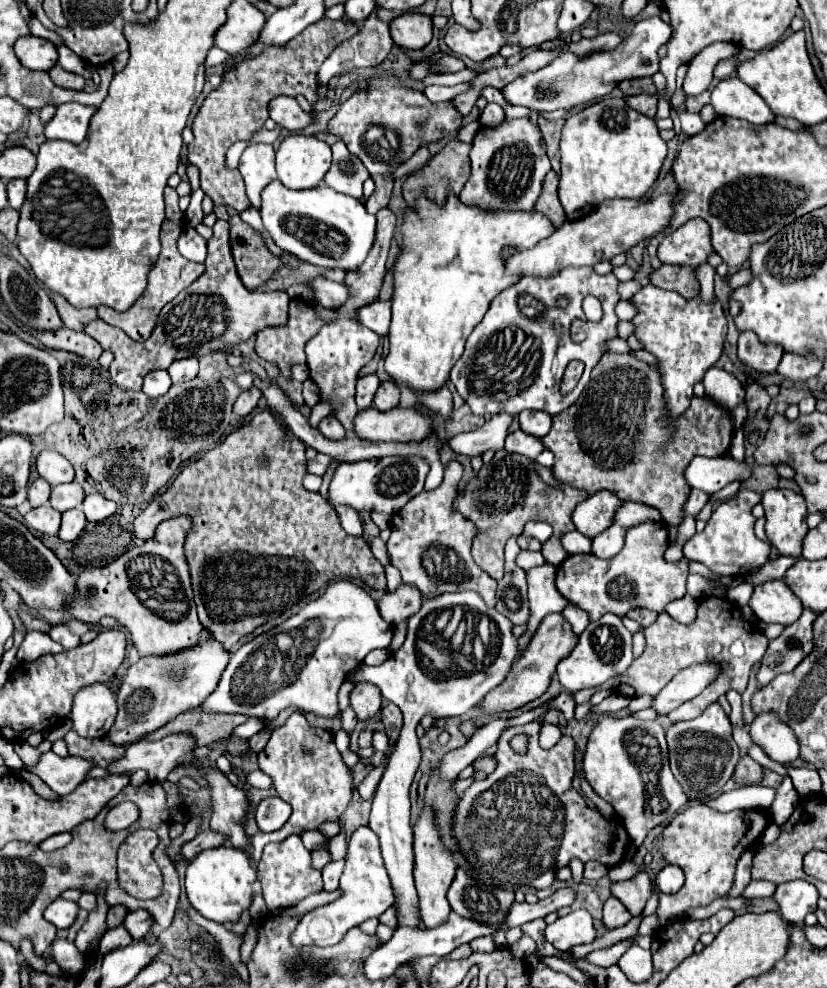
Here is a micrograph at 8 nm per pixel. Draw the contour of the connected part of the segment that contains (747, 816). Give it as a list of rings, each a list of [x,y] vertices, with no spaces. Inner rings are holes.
[[[689,804],[679,812],[671,824],[657,838],[657,850],[669,864],[677,864],[685,874],[685,886],[677,894],[661,894],[657,906],[657,918],[661,926],[681,918],[685,910],[693,906],[707,906],[713,900],[727,896],[735,880],[735,864],[739,856],[763,834],[769,818],[759,810],[733,810],[717,812],[705,804]]]

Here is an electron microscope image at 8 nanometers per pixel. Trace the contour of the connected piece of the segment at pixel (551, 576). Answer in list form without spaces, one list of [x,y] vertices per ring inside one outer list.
[[[543,564],[527,570],[527,586],[529,586],[529,604],[531,604],[531,620],[527,624],[527,632],[523,638],[519,638],[521,650],[525,650],[525,644],[535,634],[537,626],[547,614],[553,614],[557,610],[563,610],[569,602],[559,594],[555,586],[555,572],[557,568],[553,564]]]

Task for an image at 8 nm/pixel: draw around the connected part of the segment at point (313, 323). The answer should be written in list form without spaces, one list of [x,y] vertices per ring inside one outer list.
[[[293,298],[289,302],[289,318],[283,326],[267,326],[257,334],[257,342],[255,342],[255,352],[275,364],[279,368],[279,372],[291,380],[291,366],[295,364],[305,364],[305,344],[311,340],[311,336],[315,336],[315,332],[319,332],[319,328],[325,322],[321,320],[321,316],[315,312],[311,300],[301,300],[301,298]]]

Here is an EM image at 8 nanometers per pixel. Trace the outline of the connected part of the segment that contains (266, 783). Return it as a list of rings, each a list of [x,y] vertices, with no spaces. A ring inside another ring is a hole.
[[[251,772],[247,776],[247,784],[255,786],[255,788],[271,788],[271,778],[265,772]]]

